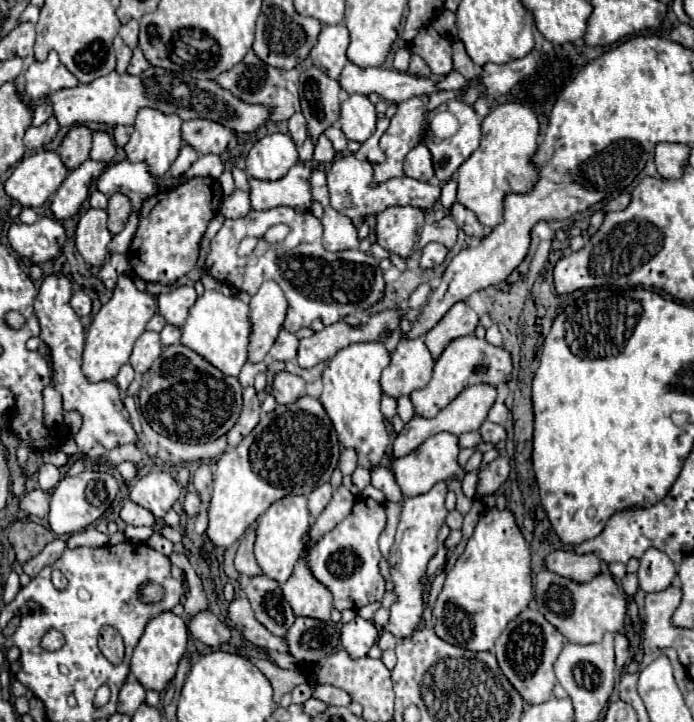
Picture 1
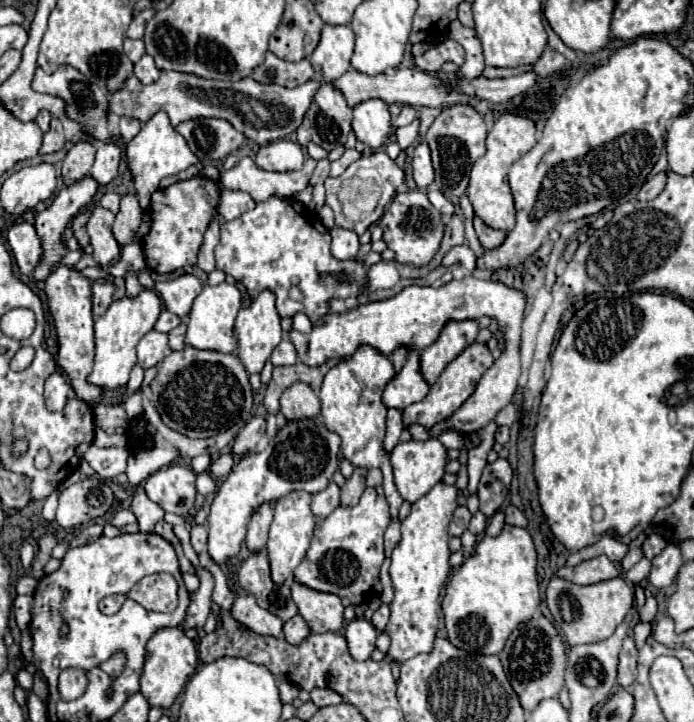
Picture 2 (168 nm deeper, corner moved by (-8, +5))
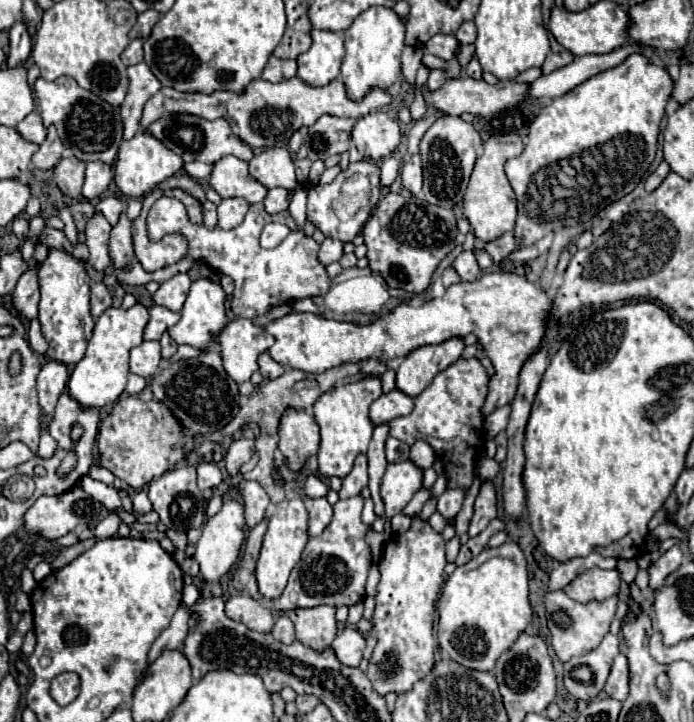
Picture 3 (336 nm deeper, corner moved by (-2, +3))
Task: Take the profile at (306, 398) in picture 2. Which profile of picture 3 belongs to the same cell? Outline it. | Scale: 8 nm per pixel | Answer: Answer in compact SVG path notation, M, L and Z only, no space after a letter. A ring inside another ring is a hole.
M288 409L280 421L278 433L278 449L284 457L284 467L292 473L304 471L320 447L320 433L314 419L306 415L306 411Z

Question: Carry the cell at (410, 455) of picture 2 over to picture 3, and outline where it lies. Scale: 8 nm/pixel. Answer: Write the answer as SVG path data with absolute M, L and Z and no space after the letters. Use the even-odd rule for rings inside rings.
M412 461L388 465L380 483L380 497L384 501L385 508L386 534L392 532L391 524L388 522L406 507L406 503L414 497L414 493L420 487L422 487L422 469L418 469Z

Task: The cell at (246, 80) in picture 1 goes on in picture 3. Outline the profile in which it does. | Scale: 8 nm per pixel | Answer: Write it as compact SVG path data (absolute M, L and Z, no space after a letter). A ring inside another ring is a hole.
M270 57L264 73L262 73L262 79L266 81L272 81L272 83L280 83L284 79L292 79L297 75L297 62L292 59L278 59L278 57Z

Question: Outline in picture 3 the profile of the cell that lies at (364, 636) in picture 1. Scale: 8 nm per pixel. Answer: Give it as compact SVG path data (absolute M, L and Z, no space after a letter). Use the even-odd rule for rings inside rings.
M346 627L336 639L334 639L334 653L338 657L338 661L342 665L348 665L348 667L358 667L360 661L362 661L362 651L366 647L366 641L364 637L352 629L352 627Z

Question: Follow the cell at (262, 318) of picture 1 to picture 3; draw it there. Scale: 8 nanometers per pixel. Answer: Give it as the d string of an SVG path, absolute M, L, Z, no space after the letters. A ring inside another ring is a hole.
M248 319L230 321L218 339L226 373L238 385L242 385L258 369L258 355L264 353L272 343L274 337L262 331L260 325Z

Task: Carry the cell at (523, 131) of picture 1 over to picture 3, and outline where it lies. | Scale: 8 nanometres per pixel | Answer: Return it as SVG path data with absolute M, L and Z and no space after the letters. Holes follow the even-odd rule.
M516 133L494 135L484 143L484 151L476 161L474 173L470 177L466 195L464 195L464 215L470 221L476 239L490 243L502 237L506 231L514 229L516 223L516 195L506 179L504 163L512 157L518 157L524 151L524 143Z

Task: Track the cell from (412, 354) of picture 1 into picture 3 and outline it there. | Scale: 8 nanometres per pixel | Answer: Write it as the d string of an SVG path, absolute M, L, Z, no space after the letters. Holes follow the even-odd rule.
M394 389L394 391L386 393L386 395L380 395L370 405L370 421L372 421L374 427L390 423L396 417L408 415L412 411L412 407L414 407L414 401L408 395Z

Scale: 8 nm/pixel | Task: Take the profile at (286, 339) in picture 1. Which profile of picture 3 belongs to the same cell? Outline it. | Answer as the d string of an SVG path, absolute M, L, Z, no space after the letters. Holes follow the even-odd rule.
M262 353L258 357L258 365L260 365L260 373L262 373L264 379L276 379L284 371L278 363L274 363L274 359L270 359L268 353Z

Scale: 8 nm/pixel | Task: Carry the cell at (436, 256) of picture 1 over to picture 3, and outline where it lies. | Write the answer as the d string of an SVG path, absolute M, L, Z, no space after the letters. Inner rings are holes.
M472 251L460 253L460 255L456 257L456 261L454 261L454 269L456 269L458 275L462 277L462 281L474 281L474 279L478 279L478 273L480 273L476 255L474 255Z

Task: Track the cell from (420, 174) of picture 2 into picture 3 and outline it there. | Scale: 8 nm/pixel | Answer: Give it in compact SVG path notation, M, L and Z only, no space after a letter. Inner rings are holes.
M410 155L406 157L402 165L402 185L412 193L418 195L422 189L422 165L420 165L420 155Z

